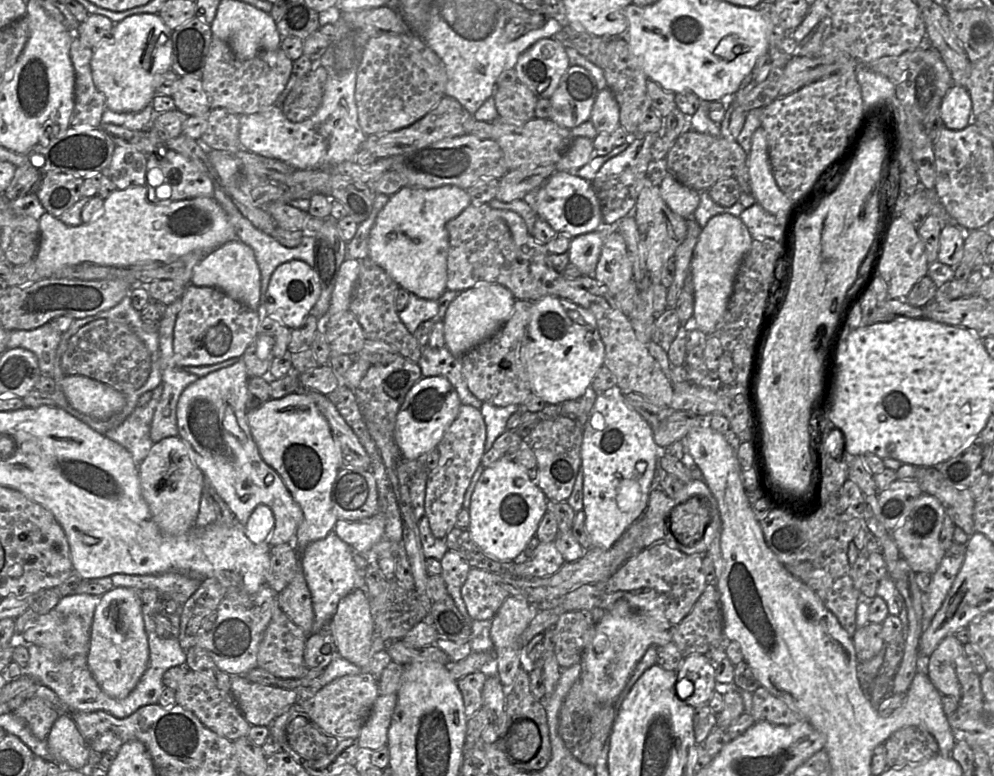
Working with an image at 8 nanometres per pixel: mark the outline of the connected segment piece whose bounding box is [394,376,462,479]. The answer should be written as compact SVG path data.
M422 377L409 390L397 414L394 441L404 459L405 472L410 479L425 464L425 455L437 447L446 430L457 418L461 405L455 388L444 377Z

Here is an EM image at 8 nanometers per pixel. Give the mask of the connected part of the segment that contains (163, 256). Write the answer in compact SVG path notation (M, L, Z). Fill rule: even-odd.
M152 186L115 189L104 200L101 210L92 221L76 227L68 226L57 217L45 212L38 220L40 241L34 257L36 266L41 271L56 273L64 267L83 262L92 262L102 266L132 266L153 262L169 262L192 251L210 252L237 239L234 226L226 212L213 197L197 197L173 202L160 202L160 200Z

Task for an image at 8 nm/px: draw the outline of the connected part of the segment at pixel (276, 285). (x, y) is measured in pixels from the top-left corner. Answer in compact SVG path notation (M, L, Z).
M292 260L278 266L273 272L263 303L263 313L276 318L293 330L301 326L304 319L313 313L313 307L321 293L318 277L313 268L301 260Z

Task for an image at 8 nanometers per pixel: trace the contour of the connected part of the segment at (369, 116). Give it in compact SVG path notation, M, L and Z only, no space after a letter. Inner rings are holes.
M383 32L367 40L357 70L355 100L365 135L406 128L423 118L445 96L447 73L443 61L415 33Z

